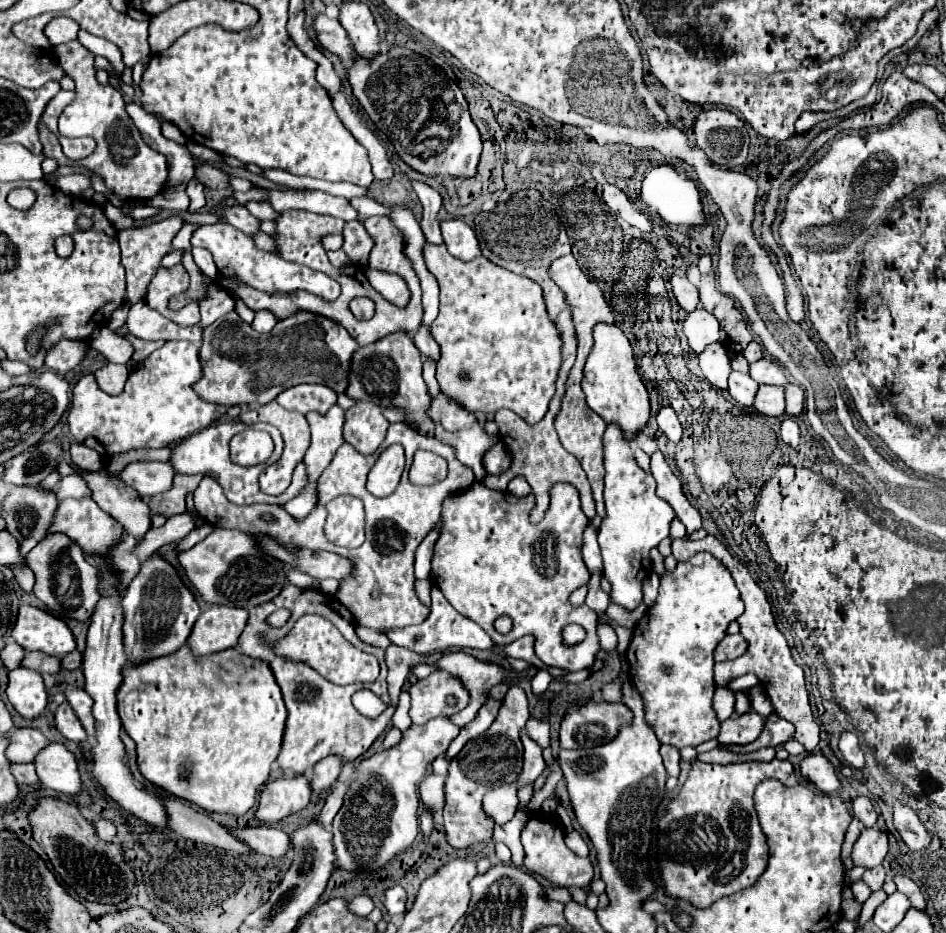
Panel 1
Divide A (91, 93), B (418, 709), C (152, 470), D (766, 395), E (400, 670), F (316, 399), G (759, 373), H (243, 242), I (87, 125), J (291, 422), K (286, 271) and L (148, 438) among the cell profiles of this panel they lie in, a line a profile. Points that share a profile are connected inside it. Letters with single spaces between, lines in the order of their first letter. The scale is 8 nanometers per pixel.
A I
B
C
D
E
F
G
H K
J
L

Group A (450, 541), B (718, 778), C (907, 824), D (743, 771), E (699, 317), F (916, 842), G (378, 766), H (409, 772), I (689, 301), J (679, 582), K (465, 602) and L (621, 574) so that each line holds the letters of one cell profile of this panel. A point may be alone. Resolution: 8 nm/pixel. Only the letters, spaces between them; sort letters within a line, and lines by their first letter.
A K
B D
C F
E
G H
I
J
L

